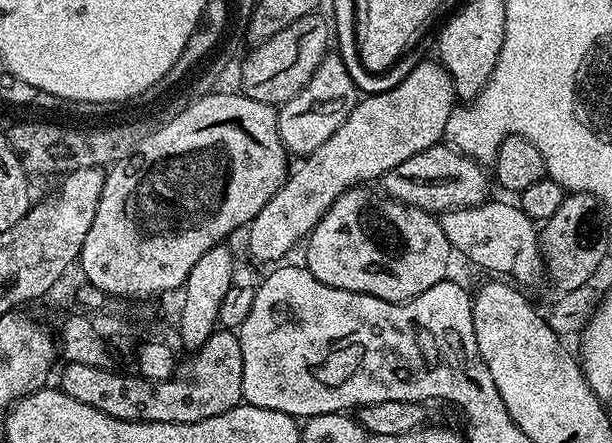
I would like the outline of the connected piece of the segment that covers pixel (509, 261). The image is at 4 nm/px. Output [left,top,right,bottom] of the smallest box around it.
[439,201,545,284]

